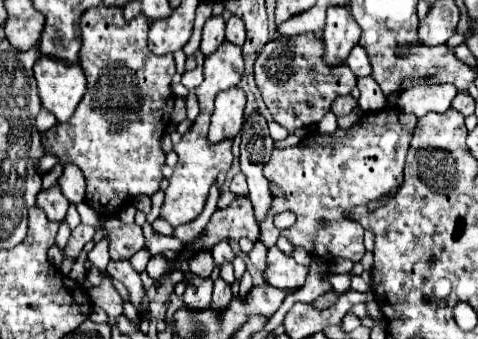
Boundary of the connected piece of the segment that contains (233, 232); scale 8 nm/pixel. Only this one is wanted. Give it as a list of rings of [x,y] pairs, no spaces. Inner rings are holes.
[[[238,196],[228,210],[216,210],[206,226],[206,236],[198,240],[192,248],[194,250],[210,250],[218,240],[240,240],[242,236],[250,238],[252,242],[258,240],[258,226],[254,220],[252,204],[246,196]]]

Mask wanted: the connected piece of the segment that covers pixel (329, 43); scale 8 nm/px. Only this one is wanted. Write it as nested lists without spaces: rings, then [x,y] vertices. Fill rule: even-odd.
[[[334,6],[328,10],[324,26],[324,44],[326,44],[326,62],[340,64],[350,54],[350,48],[360,40],[360,28],[352,20],[346,6]]]

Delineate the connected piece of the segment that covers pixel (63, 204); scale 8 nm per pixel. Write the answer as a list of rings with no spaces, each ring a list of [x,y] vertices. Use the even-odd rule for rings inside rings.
[[[54,184],[48,190],[40,190],[40,194],[36,198],[36,206],[46,212],[48,220],[62,222],[66,216],[66,210],[68,210],[68,200],[62,196],[58,184]]]

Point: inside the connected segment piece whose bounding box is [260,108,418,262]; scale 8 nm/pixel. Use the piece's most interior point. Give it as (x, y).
(324, 177)

